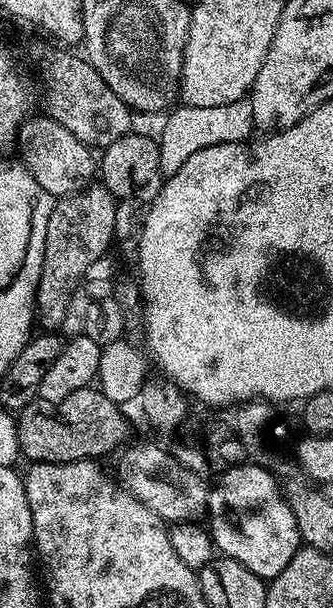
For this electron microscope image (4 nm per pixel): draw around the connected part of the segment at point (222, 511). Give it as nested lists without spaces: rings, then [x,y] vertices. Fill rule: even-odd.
[[[242,464],[222,469],[221,479],[212,483],[207,507],[207,529],[214,547],[224,557],[239,560],[255,576],[272,580],[287,568],[291,556],[303,543],[295,516],[287,504],[282,483],[272,469],[256,464]]]

